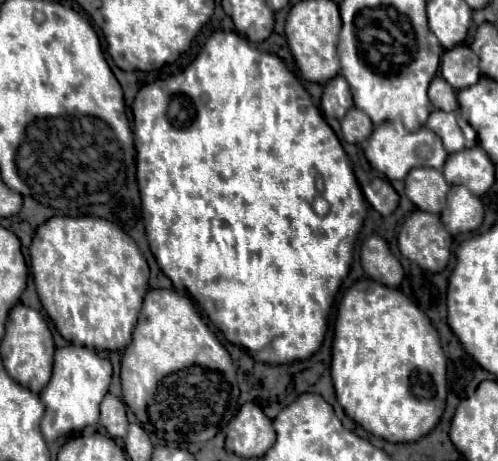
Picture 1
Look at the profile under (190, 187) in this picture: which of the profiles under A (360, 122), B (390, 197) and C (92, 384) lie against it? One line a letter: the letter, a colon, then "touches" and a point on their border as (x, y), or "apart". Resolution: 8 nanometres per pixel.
A: touches (346, 141)
B: touches (365, 197)
C: apart

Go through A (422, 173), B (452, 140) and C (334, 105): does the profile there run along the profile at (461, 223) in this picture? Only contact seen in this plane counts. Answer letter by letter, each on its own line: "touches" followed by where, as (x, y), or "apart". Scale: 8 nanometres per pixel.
A: touches (446, 198)
B: apart
C: apart

